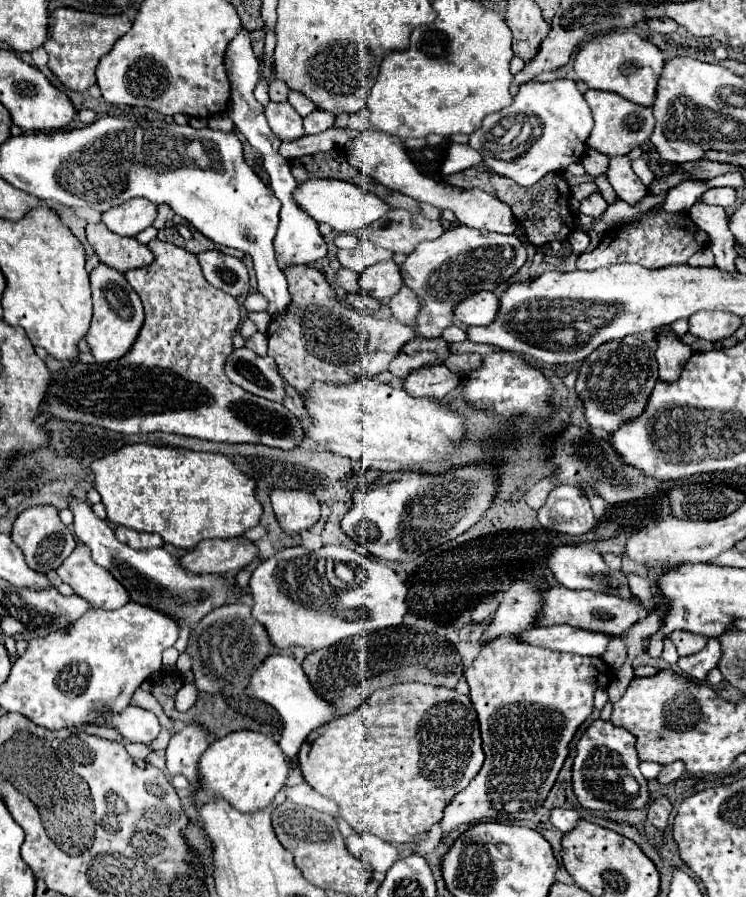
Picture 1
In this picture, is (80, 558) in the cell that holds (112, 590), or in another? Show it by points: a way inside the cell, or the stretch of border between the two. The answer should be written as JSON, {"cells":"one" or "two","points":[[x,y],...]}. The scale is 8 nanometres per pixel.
{"cells":"one","points":[[89,563]]}

